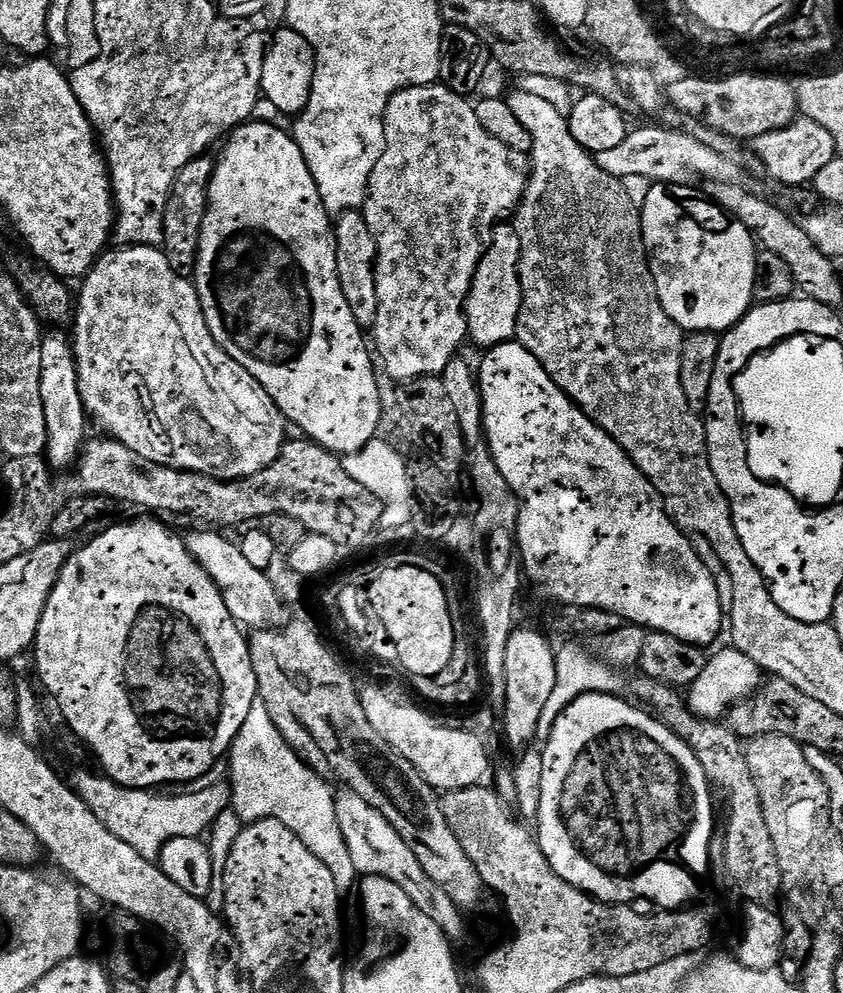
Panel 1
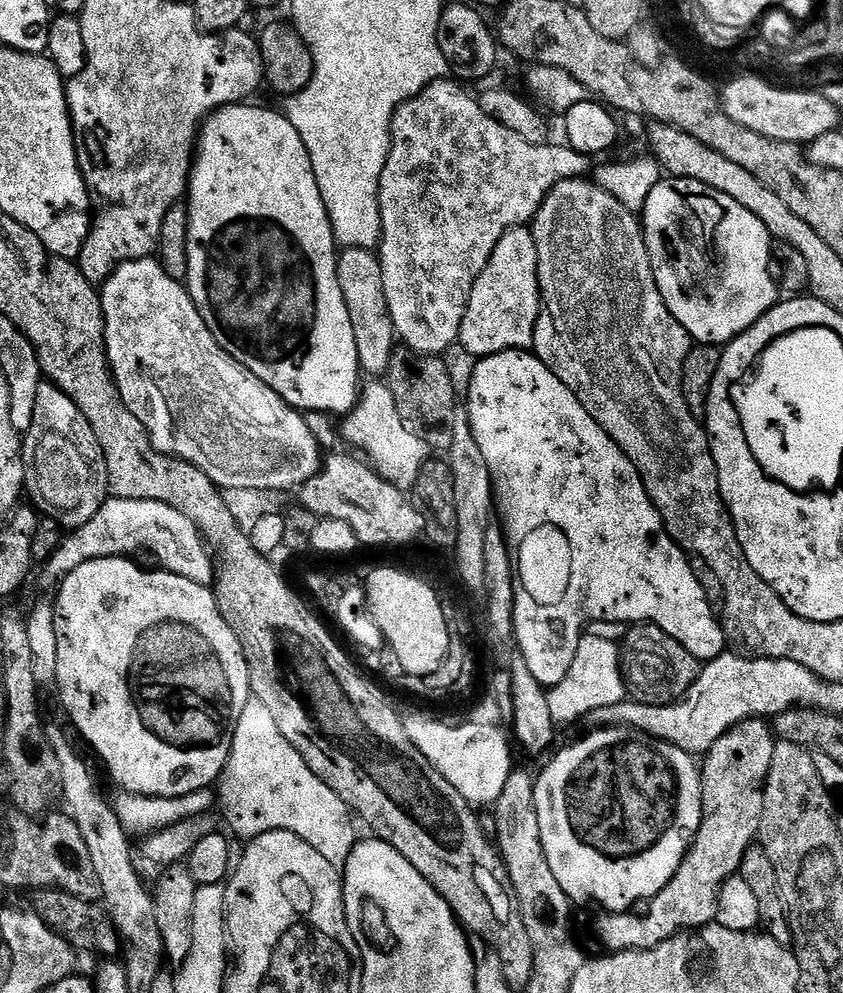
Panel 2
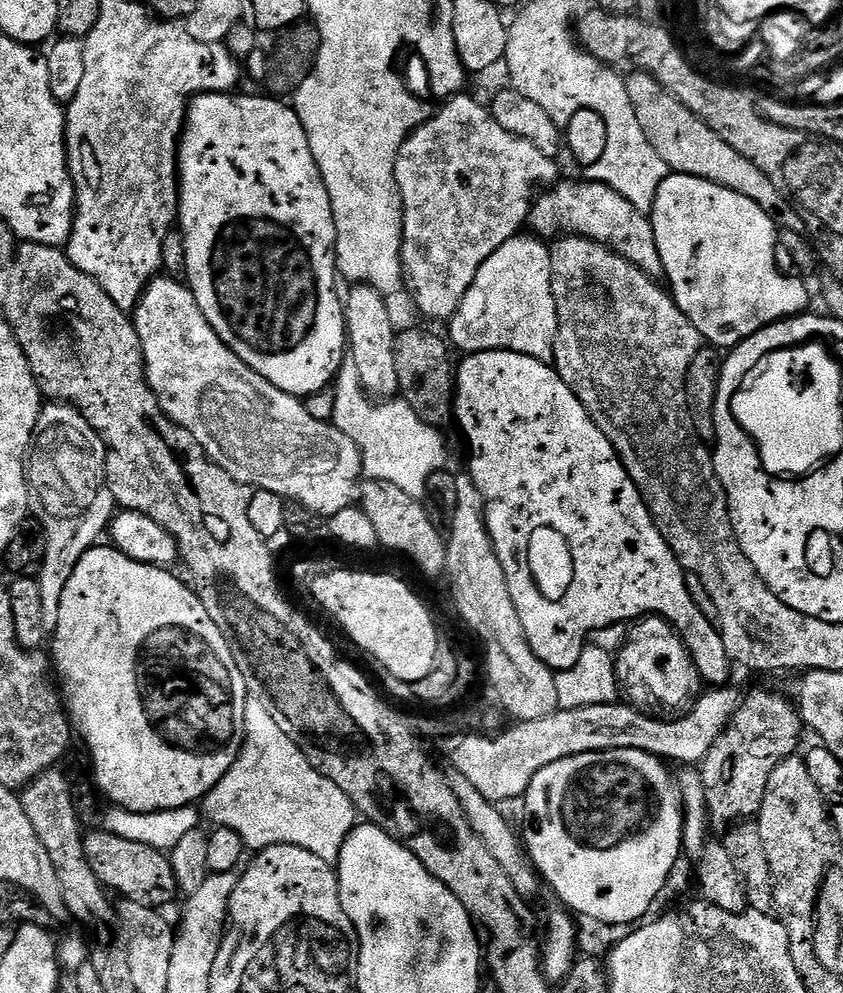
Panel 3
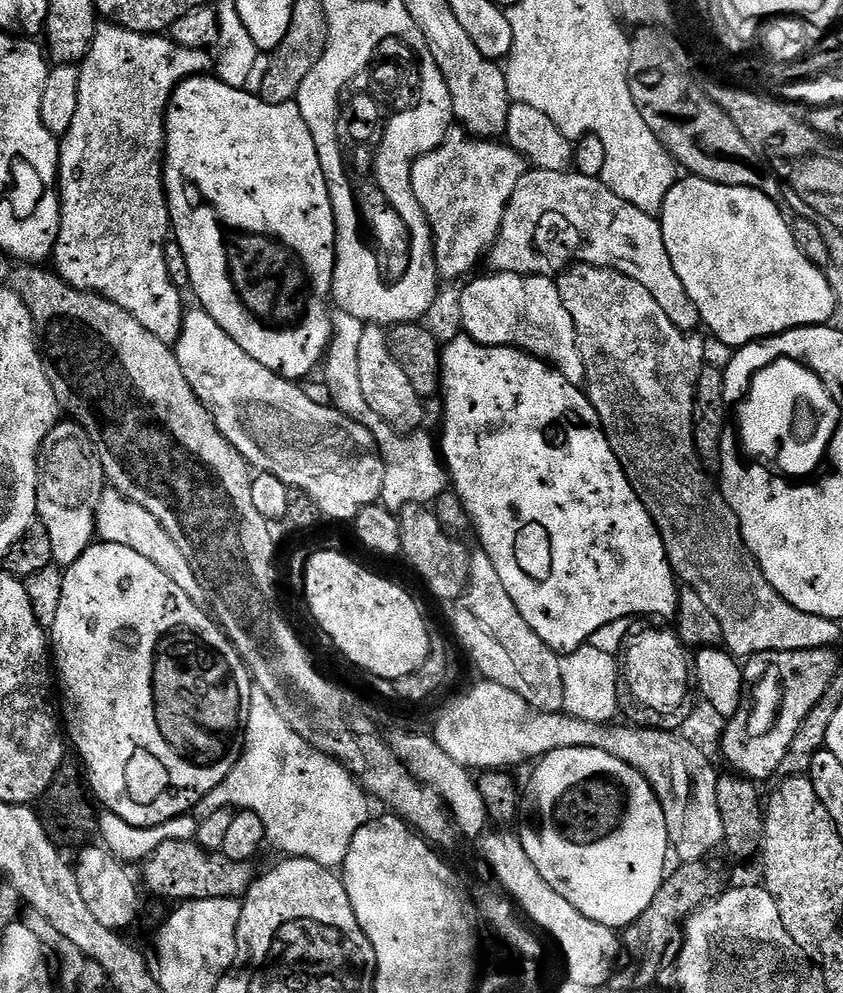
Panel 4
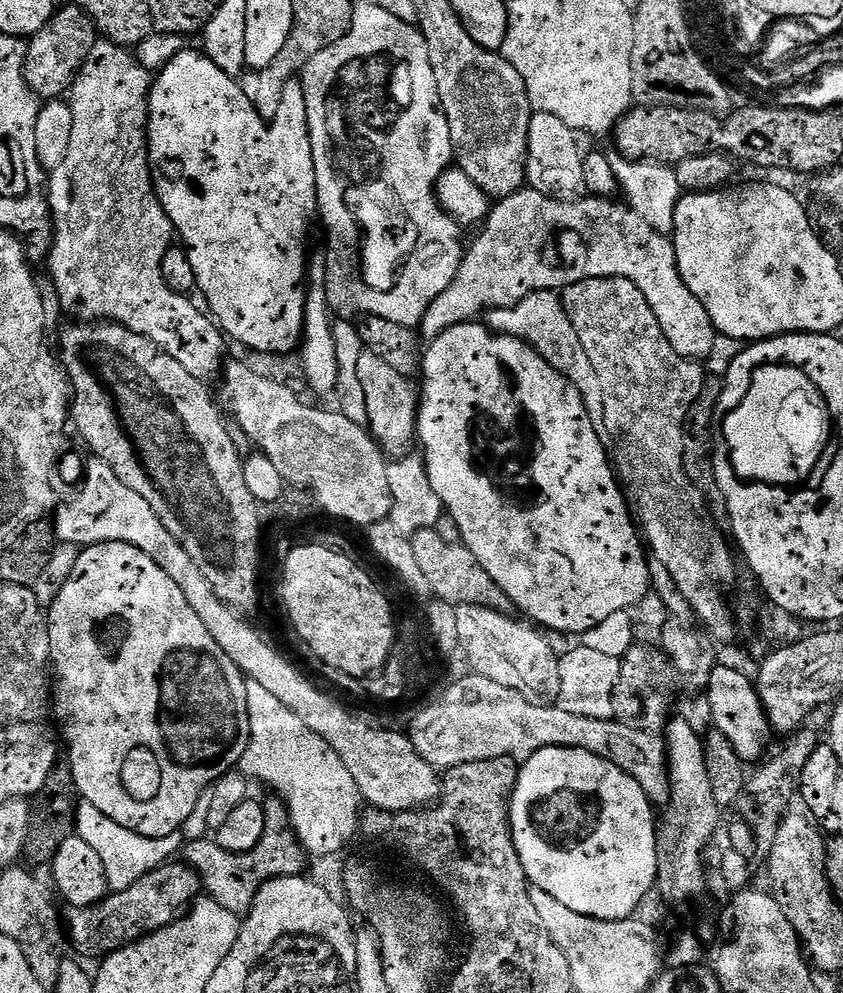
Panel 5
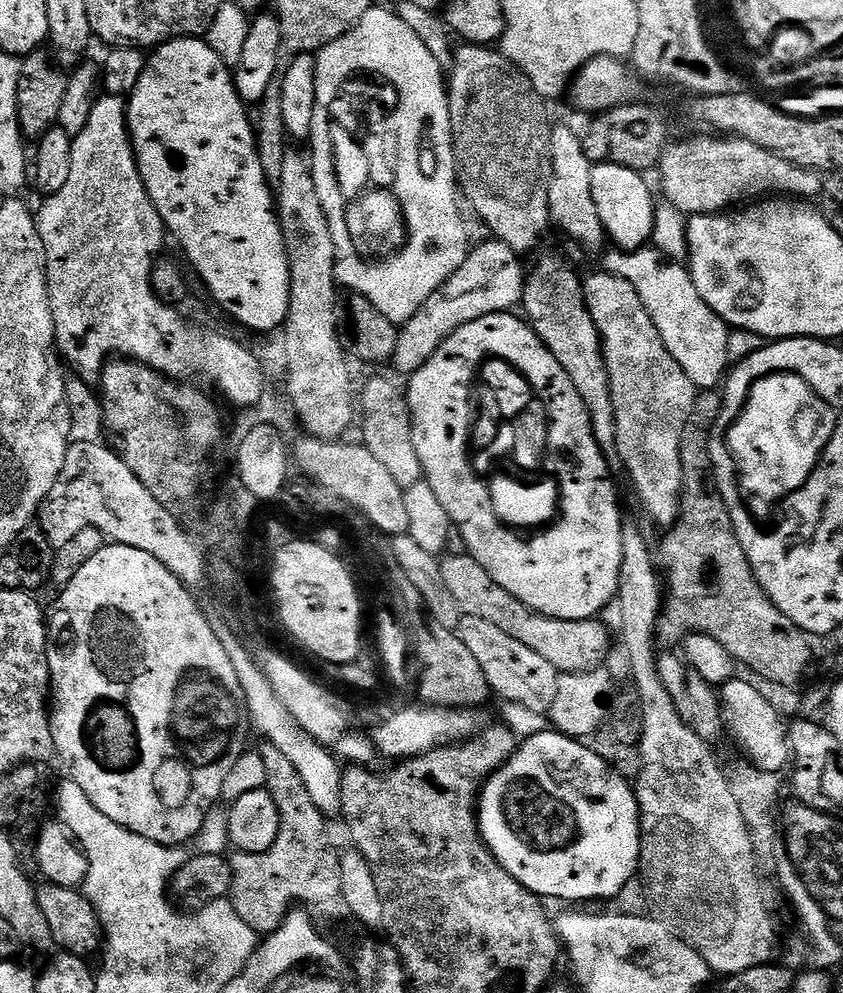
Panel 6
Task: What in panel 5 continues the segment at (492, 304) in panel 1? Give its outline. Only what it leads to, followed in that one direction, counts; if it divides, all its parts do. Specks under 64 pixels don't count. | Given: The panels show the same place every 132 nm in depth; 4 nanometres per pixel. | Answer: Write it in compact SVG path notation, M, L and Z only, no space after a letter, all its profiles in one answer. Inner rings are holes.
M555 291L532 292L513 307L491 309L487 313L486 324L500 335L526 341L544 361L549 362L554 370L566 377L568 383L574 385L582 394L599 440L607 443L611 439L609 431L606 430L602 385L598 381L598 374L595 373L594 366L579 341L578 332L570 322L561 297Z

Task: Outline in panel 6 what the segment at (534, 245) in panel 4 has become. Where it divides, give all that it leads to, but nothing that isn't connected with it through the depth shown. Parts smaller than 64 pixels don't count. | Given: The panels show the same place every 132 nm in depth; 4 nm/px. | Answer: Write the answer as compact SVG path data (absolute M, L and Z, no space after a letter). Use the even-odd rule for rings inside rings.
M488 238L485 244L480 244L469 251L468 256L454 270L443 286L400 328L400 337L396 347L394 365L400 372L411 374L416 372L429 360L462 326L474 322L478 318L486 318L486 314L495 312L512 312L524 299L524 285L526 283L526 268L520 265L521 257L512 247L503 241ZM652 246L639 248L636 252L611 251L603 253L603 271L623 277L638 290L658 334L662 334L662 342L666 342L666 350L674 354L674 362L686 370L690 382L697 389L719 389L730 372L730 325L704 301L698 286L692 281L691 271L683 263L667 259Z

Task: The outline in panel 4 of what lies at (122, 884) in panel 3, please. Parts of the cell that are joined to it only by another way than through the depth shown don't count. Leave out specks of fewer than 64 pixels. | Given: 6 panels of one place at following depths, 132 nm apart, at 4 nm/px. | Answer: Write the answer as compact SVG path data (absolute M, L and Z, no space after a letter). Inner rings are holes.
M167 840L143 861L143 887L161 896L164 900L187 902L189 900L213 900L214 898L243 897L254 879L253 865L245 862L239 864L223 854L213 854L201 848L192 840Z

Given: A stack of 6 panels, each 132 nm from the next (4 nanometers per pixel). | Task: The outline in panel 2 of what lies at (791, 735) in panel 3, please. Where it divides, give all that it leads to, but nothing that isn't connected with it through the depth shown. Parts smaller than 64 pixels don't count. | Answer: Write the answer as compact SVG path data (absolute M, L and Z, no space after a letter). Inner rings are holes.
M763 719L744 720L735 728L718 738L714 746L703 757L700 768L700 785L702 786L702 819L698 826L698 834L688 846L688 853L684 856L682 866L670 878L670 882L662 891L647 901L648 913L641 920L635 920L631 911L604 914L596 924L596 932L605 944L609 953L613 952L641 952L650 950L667 940L673 940L682 932L690 932L697 928L705 928L713 923L717 912L720 911L720 891L722 886L732 876L739 873L742 858L746 850L757 843L762 822L762 798L764 797L764 783L768 777L770 762L774 758L778 740L773 729L768 728Z

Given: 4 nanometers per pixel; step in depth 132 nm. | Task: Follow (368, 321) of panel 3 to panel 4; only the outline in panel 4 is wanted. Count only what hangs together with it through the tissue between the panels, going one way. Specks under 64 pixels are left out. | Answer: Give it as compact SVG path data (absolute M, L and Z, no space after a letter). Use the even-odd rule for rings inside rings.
M365 324L358 342L358 366L355 383L360 384L360 396L364 404L380 420L393 424L400 434L411 434L421 427L424 420L425 401L416 393L406 370L398 366L394 354L388 349L388 332L381 325Z

